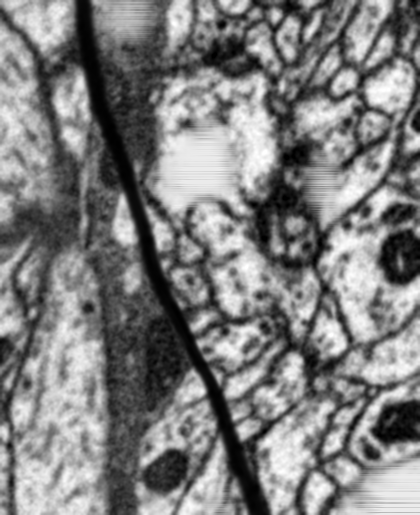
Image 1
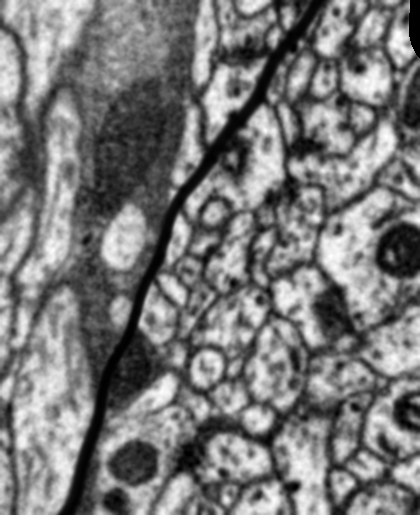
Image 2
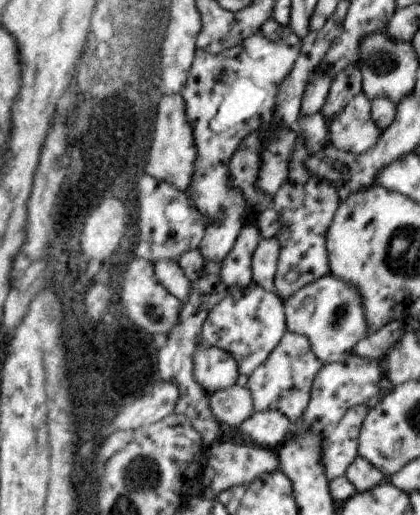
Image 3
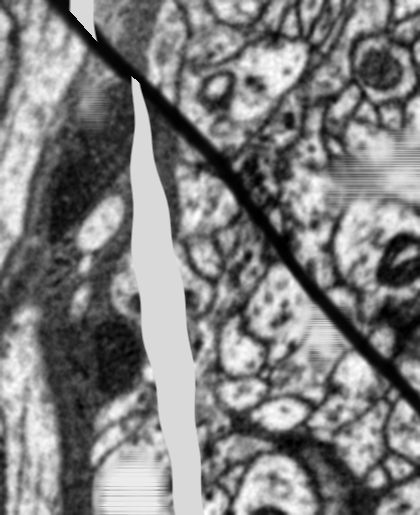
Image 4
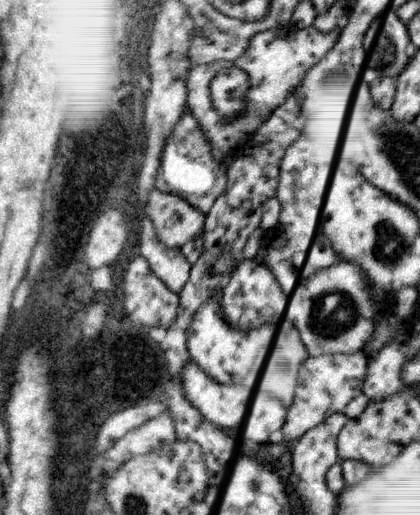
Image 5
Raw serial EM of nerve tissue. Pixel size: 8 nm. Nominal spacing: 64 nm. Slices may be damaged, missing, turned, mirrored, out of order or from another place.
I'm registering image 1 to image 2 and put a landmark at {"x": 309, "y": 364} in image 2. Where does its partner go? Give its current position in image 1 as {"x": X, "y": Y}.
{"x": 310, "y": 381}

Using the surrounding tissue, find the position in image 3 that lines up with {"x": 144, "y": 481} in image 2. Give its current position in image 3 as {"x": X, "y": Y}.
{"x": 150, "y": 496}

